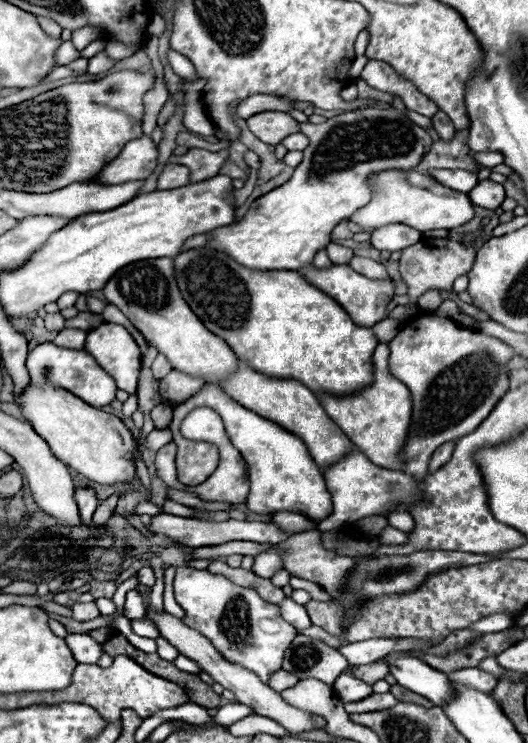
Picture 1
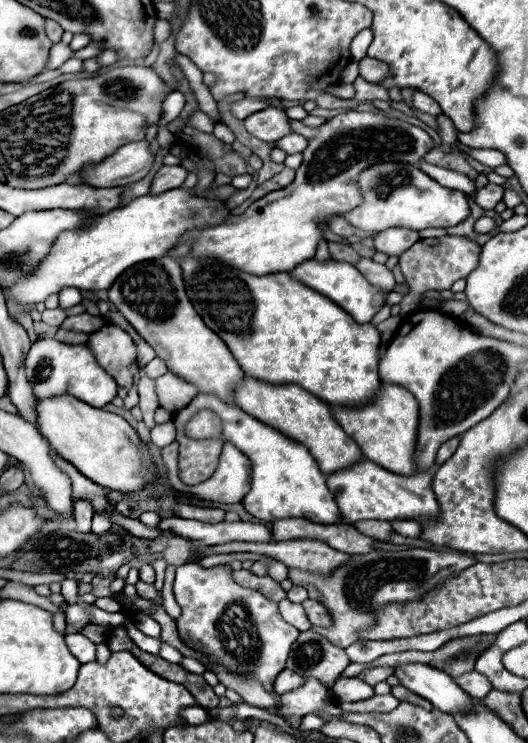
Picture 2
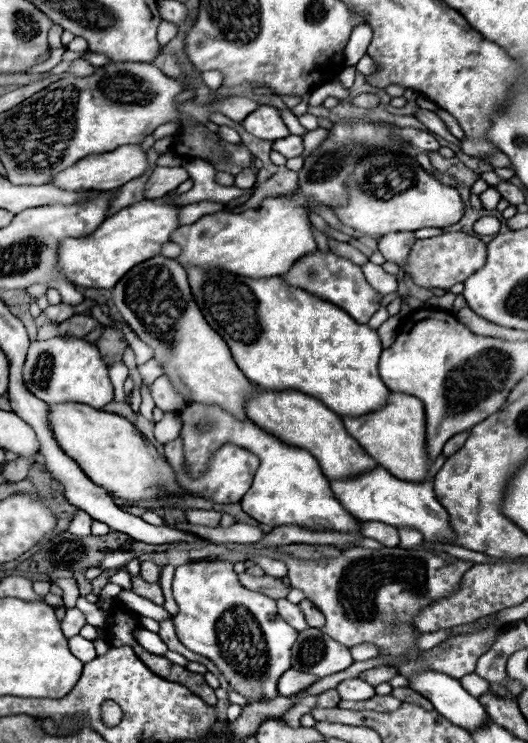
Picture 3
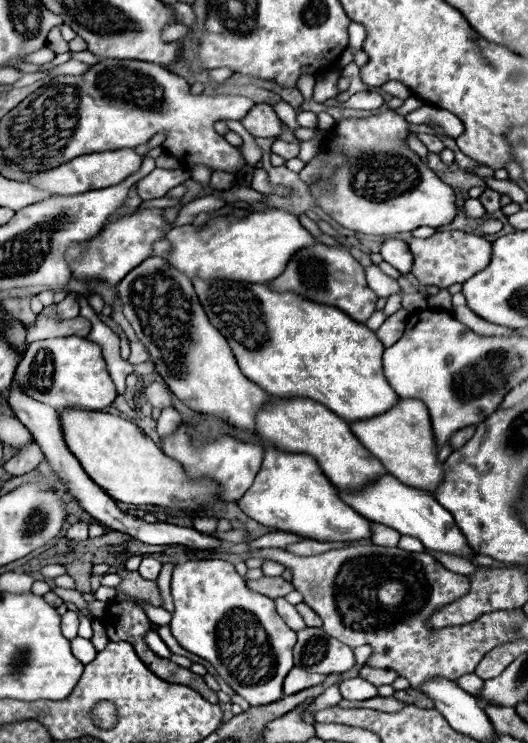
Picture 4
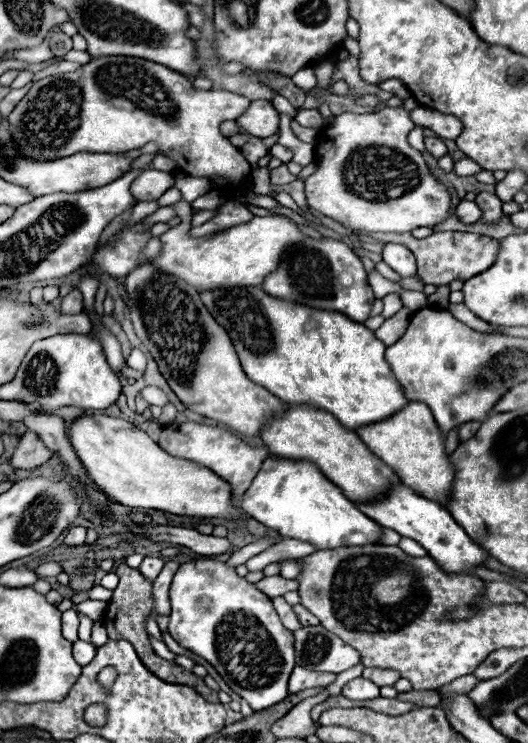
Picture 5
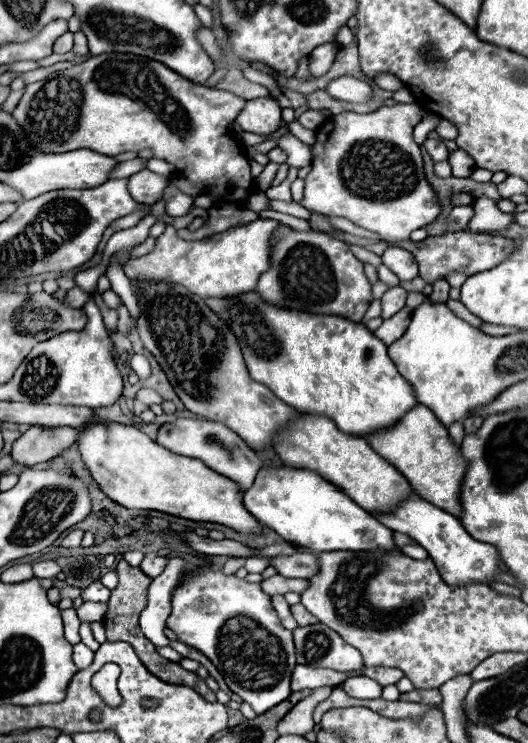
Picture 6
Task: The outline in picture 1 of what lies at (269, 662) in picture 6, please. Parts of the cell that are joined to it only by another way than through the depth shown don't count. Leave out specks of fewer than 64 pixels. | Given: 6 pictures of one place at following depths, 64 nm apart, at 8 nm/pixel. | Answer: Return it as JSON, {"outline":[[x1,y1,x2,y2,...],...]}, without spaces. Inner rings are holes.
{"outline":[[186,566,176,568,174,594,176,602,186,610,184,622,204,634,224,658,252,670,262,682,268,682,270,676,282,668,284,650,296,636,296,628,280,618,276,604,264,602,254,590,236,586,224,576]]}

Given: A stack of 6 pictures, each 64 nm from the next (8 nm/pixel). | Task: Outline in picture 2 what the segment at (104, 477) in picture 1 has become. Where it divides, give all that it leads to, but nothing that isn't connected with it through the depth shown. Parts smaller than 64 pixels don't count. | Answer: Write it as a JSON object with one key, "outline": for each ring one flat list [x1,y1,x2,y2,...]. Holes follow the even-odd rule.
{"outline":[[62,394,36,398,36,422,40,434,48,440,52,450,74,464,78,472,92,482,120,492,138,492,150,482,142,442,136,430,118,414,92,408,70,394]]}

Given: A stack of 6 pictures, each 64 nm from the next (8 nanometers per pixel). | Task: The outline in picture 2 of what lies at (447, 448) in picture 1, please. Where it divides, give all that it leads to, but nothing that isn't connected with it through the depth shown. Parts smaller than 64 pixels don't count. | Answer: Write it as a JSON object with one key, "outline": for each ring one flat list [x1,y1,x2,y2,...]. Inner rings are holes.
{"outline":[[456,436,456,438,452,438,452,440,448,440,448,442,444,442,442,446,440,446,440,450,438,450,438,454,436,454,436,466,440,466,440,464,444,464,454,452,456,452,456,448,458,448,458,444,460,444,460,438,462,436]]}

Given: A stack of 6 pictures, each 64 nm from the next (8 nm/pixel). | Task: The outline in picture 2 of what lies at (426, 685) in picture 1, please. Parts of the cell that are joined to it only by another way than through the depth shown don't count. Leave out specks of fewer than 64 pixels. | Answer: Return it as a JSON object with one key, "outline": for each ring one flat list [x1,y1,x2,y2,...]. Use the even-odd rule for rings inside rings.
{"outline":[[400,664,394,668,394,676,400,684,422,698,428,698,434,708,444,710,446,714,468,712,474,708,474,700,442,670,436,670,428,664]]}

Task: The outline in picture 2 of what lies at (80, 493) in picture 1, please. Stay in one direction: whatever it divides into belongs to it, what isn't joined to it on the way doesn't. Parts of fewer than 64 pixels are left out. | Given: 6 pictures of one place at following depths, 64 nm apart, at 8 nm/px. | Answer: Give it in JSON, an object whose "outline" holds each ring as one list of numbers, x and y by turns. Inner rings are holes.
{"outline":[[88,500,74,502,74,520,76,520,76,530,78,532,90,532,92,516,94,516,94,510,92,510]]}

